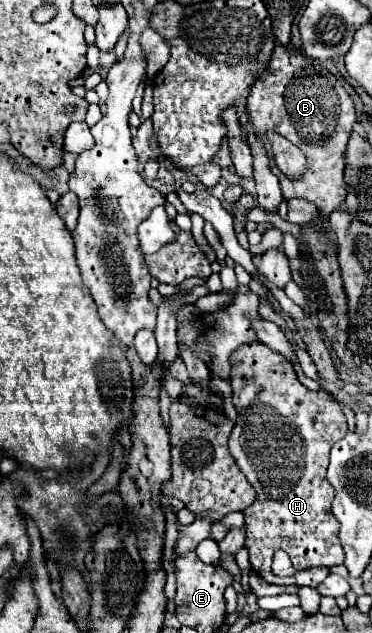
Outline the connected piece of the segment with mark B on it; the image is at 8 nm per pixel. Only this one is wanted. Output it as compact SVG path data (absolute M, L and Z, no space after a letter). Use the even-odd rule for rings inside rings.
M276 45L266 71L254 83L252 95L248 95L246 107L248 107L250 119L256 127L260 127L264 131L280 133L282 137L292 141L308 159L308 165L306 165L302 179L288 179L276 167L272 167L272 171L280 179L284 199L294 199L294 197L308 199L318 207L318 211L324 217L328 217L332 211L336 211L336 207L342 207L342 203L346 199L346 185L342 179L342 175L344 175L344 151L346 151L346 143L348 143L352 125L356 123L354 103L352 103L350 95L346 93L346 89L342 87L342 83L326 67L322 67L320 61L312 61L312 59L304 57L300 49Z

